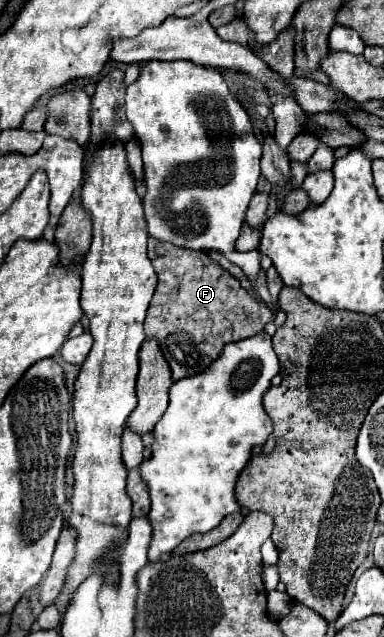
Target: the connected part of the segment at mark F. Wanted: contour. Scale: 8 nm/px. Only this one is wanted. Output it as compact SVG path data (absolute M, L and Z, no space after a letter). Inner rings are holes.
M149 239L149 259L159 275L159 283L147 311L145 335L147 339L153 337L159 341L173 381L205 371L227 343L253 337L275 319L273 311L253 291L245 289L239 279L207 253Z

